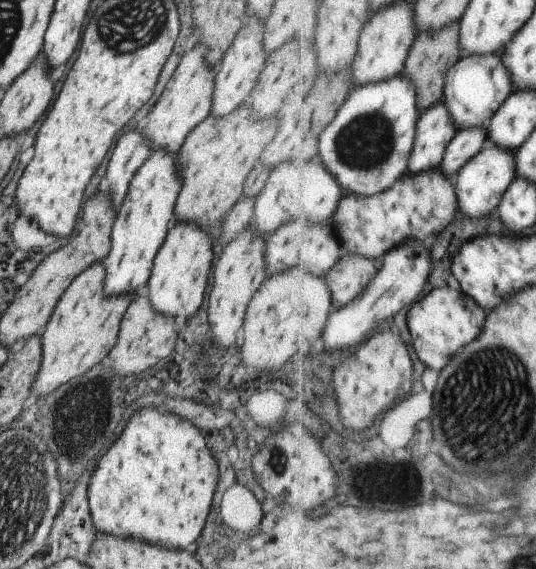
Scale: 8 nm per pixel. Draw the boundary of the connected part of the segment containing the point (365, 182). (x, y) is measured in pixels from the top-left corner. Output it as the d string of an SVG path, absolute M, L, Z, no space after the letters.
M404 72L387 81L358 85L351 91L332 126L324 130L318 156L339 179L345 196L354 193L371 197L383 193L409 173L409 160L423 114L417 102L416 85Z

